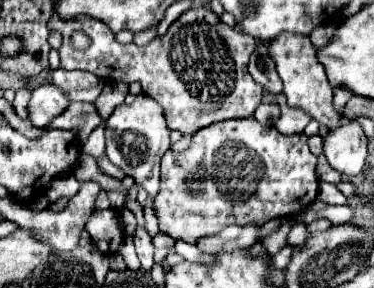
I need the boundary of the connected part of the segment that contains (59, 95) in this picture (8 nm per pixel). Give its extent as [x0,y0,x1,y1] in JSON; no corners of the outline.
[28,83,66,127]

